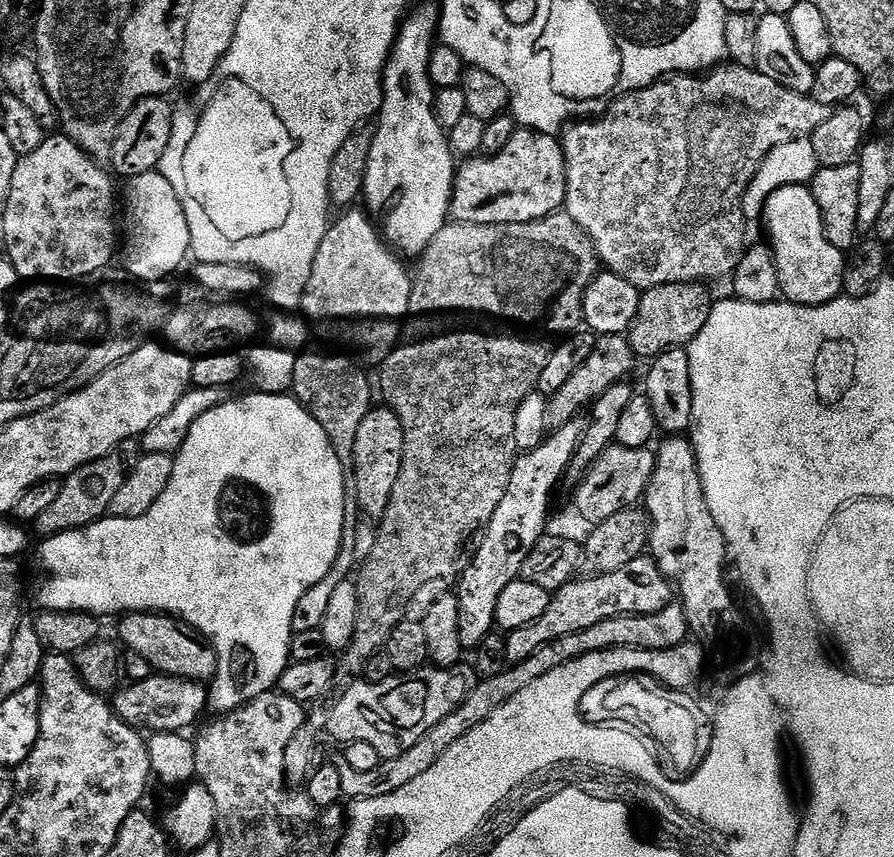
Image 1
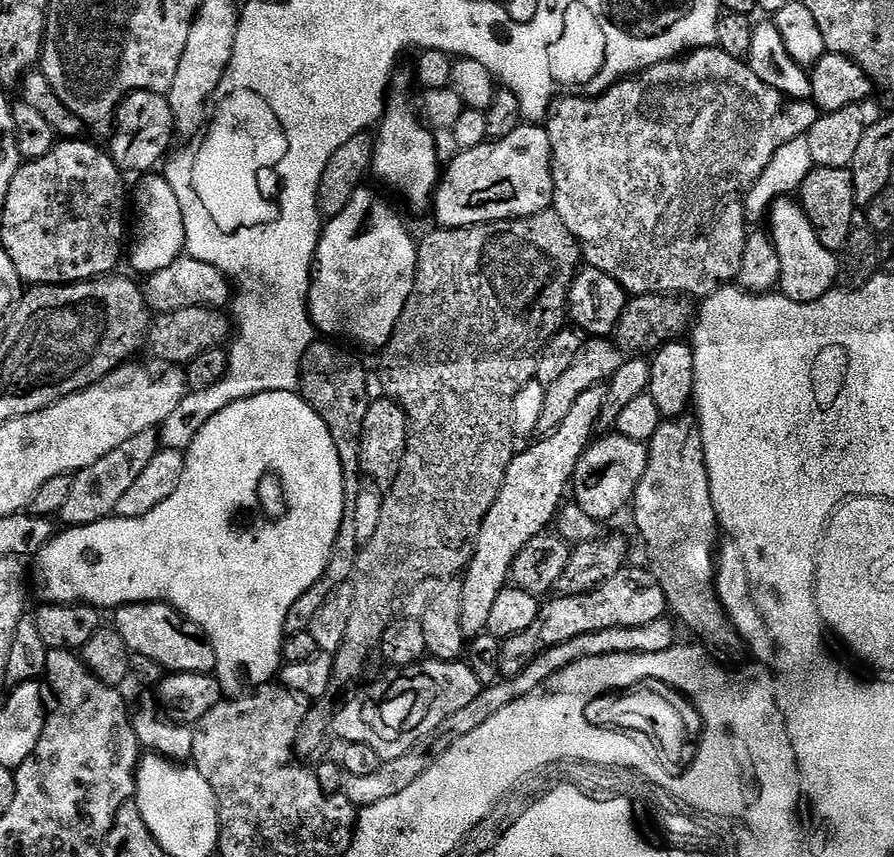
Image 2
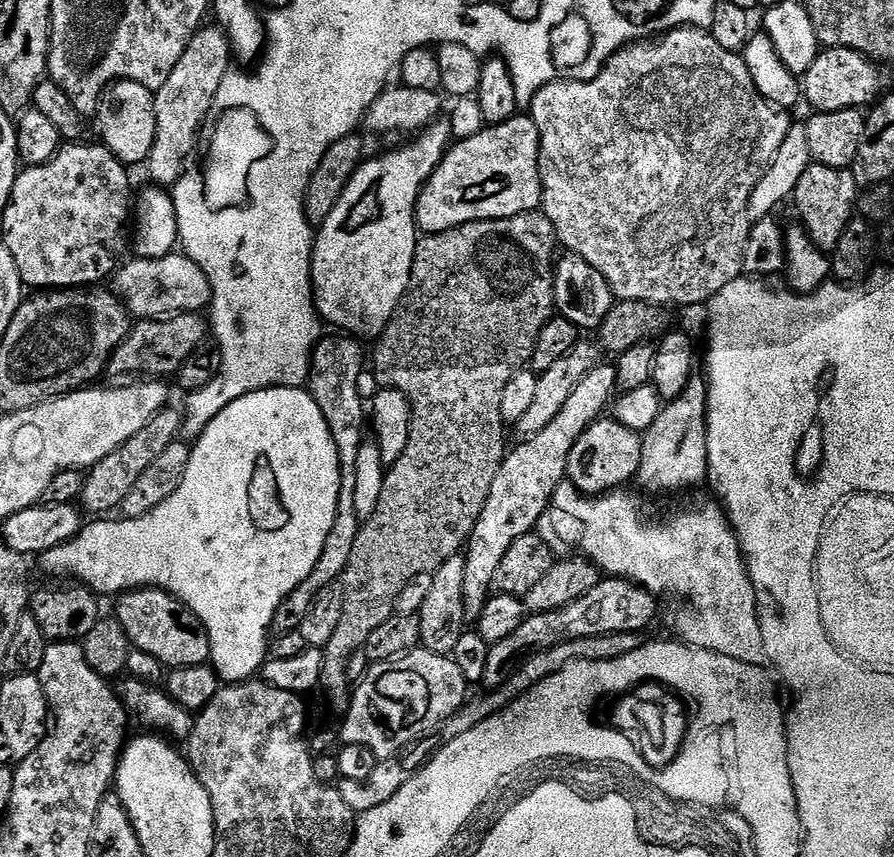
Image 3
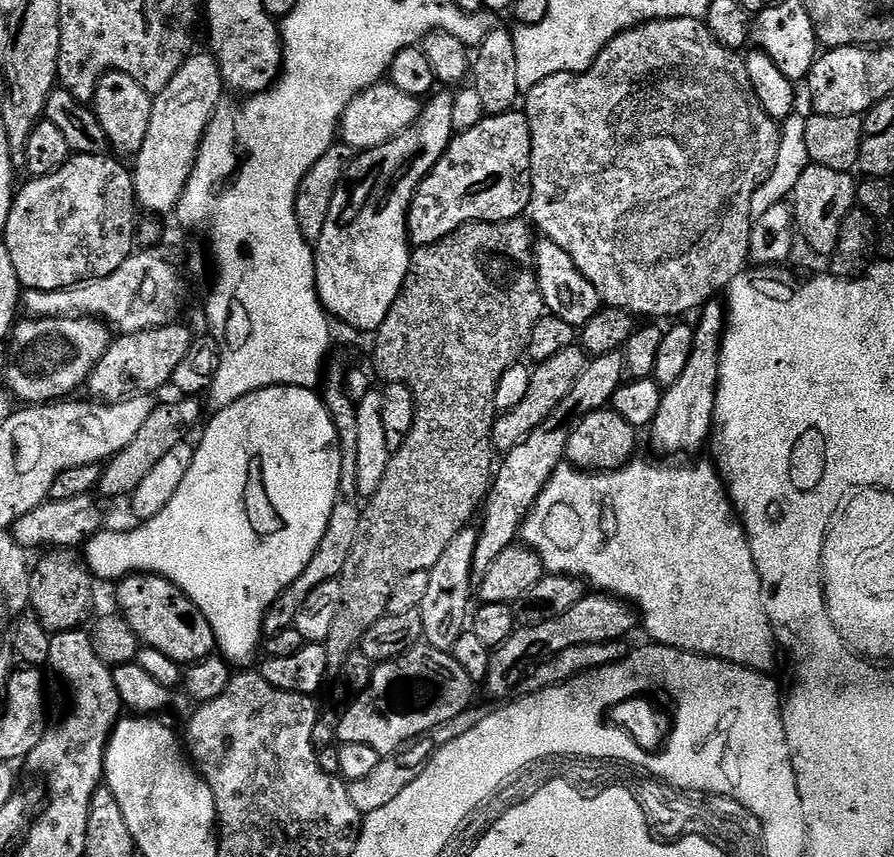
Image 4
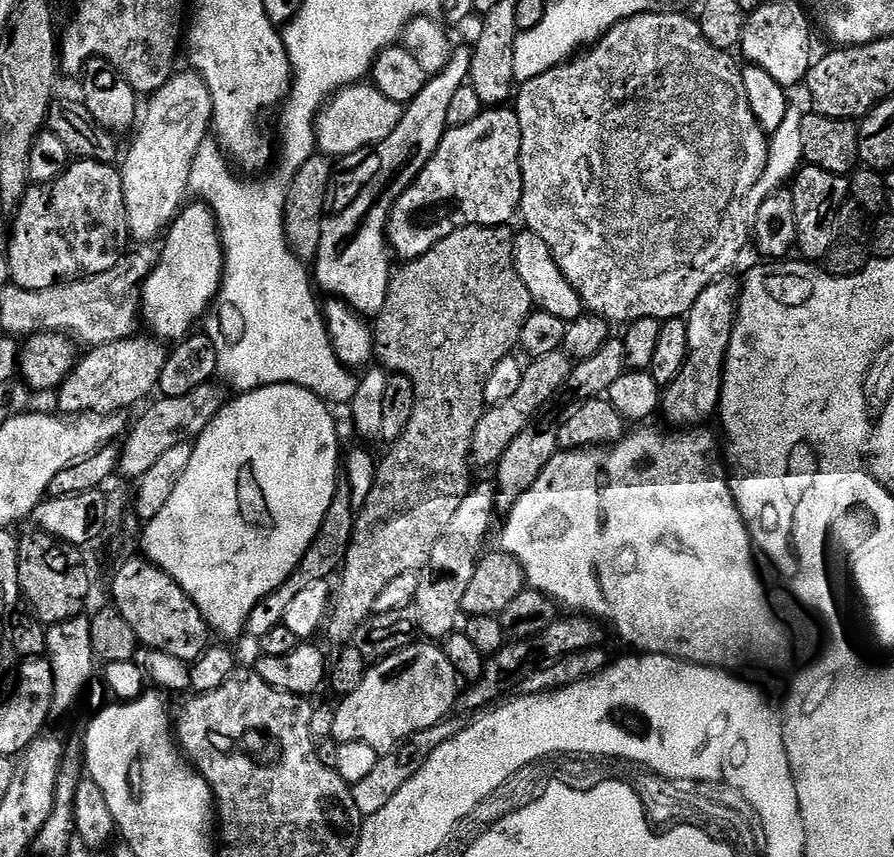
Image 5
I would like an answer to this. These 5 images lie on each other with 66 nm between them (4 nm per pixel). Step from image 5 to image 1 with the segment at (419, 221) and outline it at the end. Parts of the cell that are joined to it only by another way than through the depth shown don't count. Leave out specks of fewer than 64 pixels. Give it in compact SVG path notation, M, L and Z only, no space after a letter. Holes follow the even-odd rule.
M517 130L514 138L506 142L506 147L501 152L480 154L465 159L459 165L450 216L453 221L461 224L525 224L544 220L561 211L567 193L563 143L557 137L541 132Z

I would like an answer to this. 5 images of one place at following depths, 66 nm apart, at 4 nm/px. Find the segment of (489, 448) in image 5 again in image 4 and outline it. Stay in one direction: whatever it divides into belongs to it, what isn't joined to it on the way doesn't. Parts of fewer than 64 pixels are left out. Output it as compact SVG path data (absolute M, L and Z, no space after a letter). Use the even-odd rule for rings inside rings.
M573 346L560 351L559 354L554 354L554 358L535 365L532 368L530 388L526 390L526 398L522 398L522 402L518 402L514 410L501 412L495 417L490 439L491 447L497 453L506 454L515 444L522 443L538 426L542 426L542 422L546 422L546 418L552 416L553 410L562 402L562 398L570 394L574 382L578 382L578 378L584 372L585 363L584 349Z

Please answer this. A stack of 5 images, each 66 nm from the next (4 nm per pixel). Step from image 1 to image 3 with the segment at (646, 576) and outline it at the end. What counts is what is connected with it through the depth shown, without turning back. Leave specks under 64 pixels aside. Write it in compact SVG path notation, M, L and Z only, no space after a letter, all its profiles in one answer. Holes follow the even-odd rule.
M604 578L589 593L582 594L577 601L549 613L525 615L521 624L509 637L502 638L488 650L486 680L489 685L505 684L521 664L536 652L562 646L562 642L574 642L578 638L594 638L606 634L623 632L643 633L643 628L652 624L656 616L657 597L651 592L633 584L631 580Z

